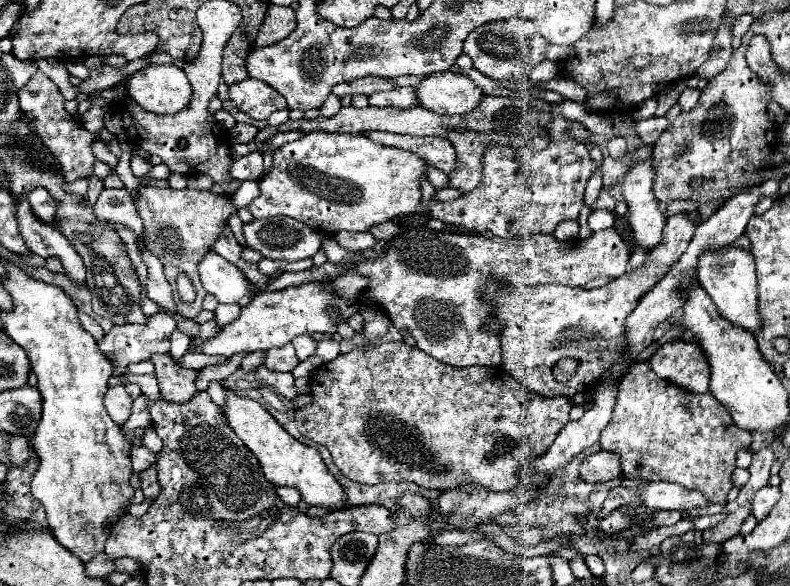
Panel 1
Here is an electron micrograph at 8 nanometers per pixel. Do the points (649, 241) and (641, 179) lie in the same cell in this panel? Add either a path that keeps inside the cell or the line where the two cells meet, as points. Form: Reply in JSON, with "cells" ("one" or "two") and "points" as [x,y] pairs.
{"cells":"one","points":[[639,209]]}

